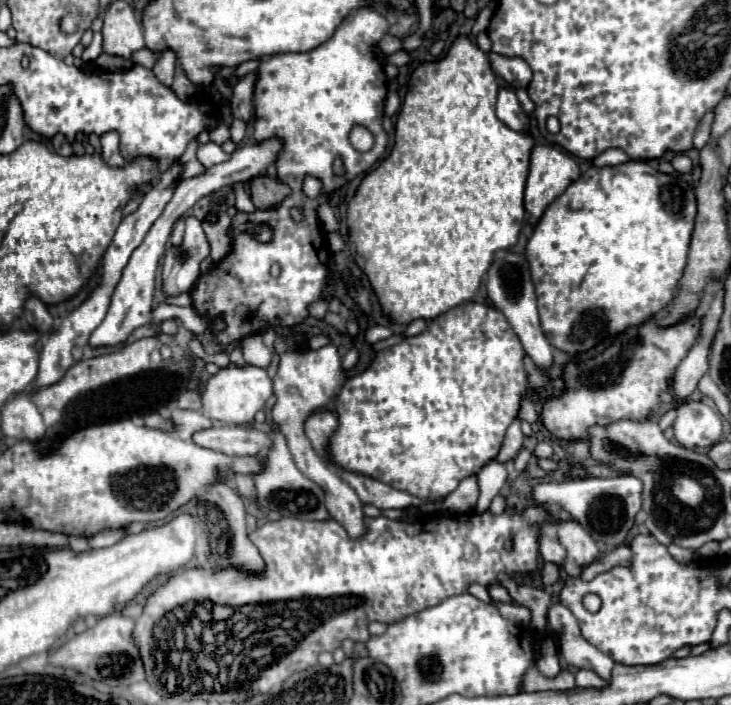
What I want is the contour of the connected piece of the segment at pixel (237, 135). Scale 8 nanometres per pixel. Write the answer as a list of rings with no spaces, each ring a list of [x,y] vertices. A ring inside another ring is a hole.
[[[234,120],[234,122],[230,124],[230,134],[232,134],[232,138],[230,138],[230,140],[238,146],[238,144],[244,140],[246,130],[248,130],[248,126],[246,126],[242,120]]]

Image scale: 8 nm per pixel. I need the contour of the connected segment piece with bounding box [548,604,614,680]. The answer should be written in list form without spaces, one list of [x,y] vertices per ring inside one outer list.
[[[564,604],[548,608],[548,626],[556,634],[560,642],[560,654],[568,660],[568,664],[594,670],[604,680],[610,678],[614,660],[582,638],[574,614]]]

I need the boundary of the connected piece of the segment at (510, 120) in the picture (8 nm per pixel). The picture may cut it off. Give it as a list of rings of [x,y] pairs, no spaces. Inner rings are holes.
[[[502,88],[498,92],[496,114],[506,126],[510,126],[516,132],[526,132],[530,126],[530,118],[524,114],[524,110],[516,98],[516,92],[512,88]]]

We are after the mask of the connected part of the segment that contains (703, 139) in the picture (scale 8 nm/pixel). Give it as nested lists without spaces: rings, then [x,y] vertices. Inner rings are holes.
[[[708,112],[708,116],[704,116],[704,120],[700,122],[700,128],[694,134],[694,144],[692,146],[696,150],[700,150],[708,142],[708,120],[712,120],[712,112]]]

